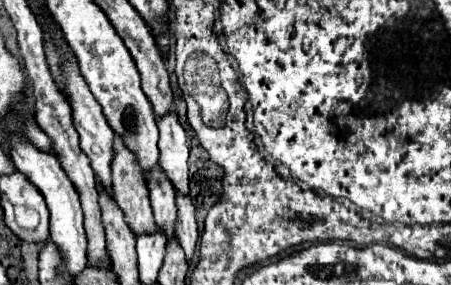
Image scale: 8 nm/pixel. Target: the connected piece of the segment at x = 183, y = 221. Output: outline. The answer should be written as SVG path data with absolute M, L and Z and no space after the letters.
M176 198L178 200L178 226L176 226L176 238L186 254L186 262L192 262L194 248L198 242L198 226L196 226L196 216L194 216L194 206L190 198Z

